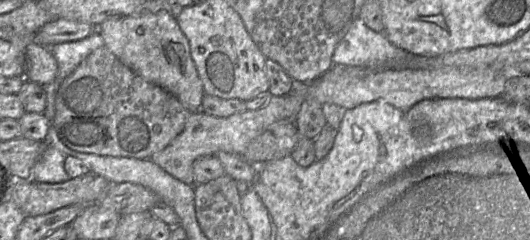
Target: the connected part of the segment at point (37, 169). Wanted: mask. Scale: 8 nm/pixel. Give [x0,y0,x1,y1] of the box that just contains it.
[31,144,70,183]

